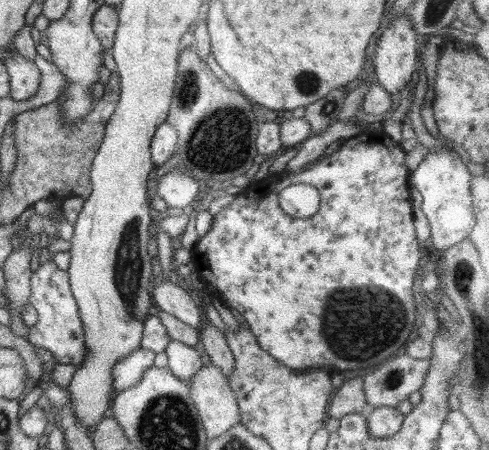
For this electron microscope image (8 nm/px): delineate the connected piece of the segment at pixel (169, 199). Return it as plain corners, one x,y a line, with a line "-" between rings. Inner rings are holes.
180,167
172,169
160,177
156,193
164,199
168,207
183,209
187,205
196,206
199,202
198,197
202,194
198,181
188,177

